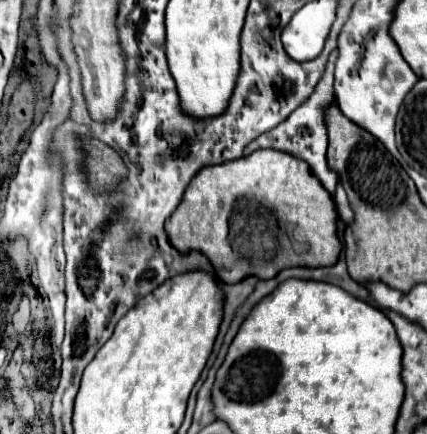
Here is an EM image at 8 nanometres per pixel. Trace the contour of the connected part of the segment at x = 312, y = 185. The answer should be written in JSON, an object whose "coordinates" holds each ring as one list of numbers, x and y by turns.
{"coordinates":[[257,149,253,151,251,155,247,157,241,157,241,159,233,159,229,163,221,163,221,165,207,165,207,167,201,167,195,175,195,179,189,183,189,187,185,189,183,193,183,199,181,203,177,205,177,209,173,211,173,215,165,221,165,231,169,235,169,243,181,251,181,255,187,255,189,251,199,251,203,253,213,269,215,269,215,275,227,283,227,285,233,285,233,283,239,283,247,277,257,277,257,279,271,279,275,277,281,269,287,269,287,267,297,267,297,265,307,265,307,267,329,267,337,261,339,257,339,251,341,251,341,241,337,237,337,209,335,209,335,201,331,199,331,195,321,187,321,183,315,179,315,175,309,171,309,165,301,159,295,159,283,151,275,151,275,149]]}

